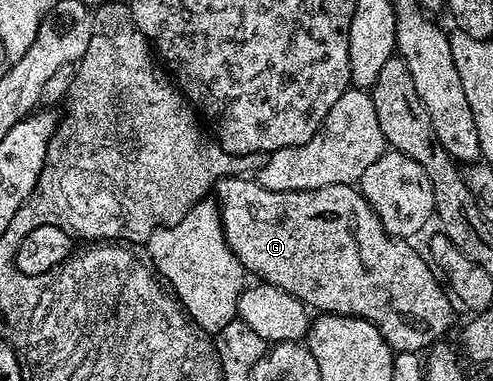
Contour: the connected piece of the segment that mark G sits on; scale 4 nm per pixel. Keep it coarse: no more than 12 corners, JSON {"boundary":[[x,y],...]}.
{"boundary":[[217,184],[227,245],[394,352],[448,333],[430,260],[356,186]]}

